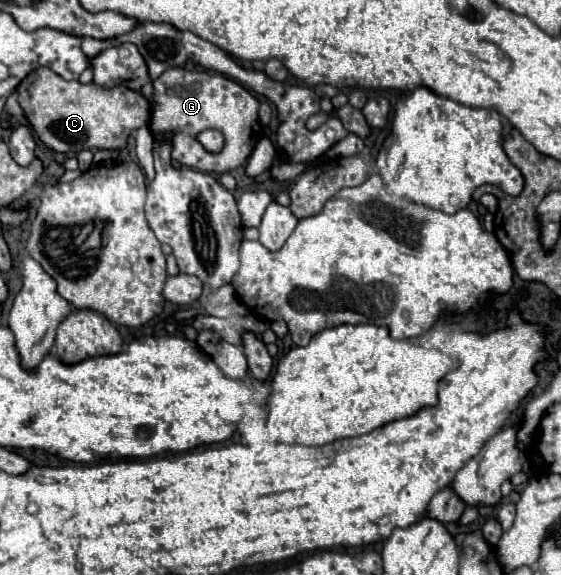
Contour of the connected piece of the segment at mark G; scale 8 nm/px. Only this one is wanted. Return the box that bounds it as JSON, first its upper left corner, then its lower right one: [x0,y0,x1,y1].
[150,68,262,174]

